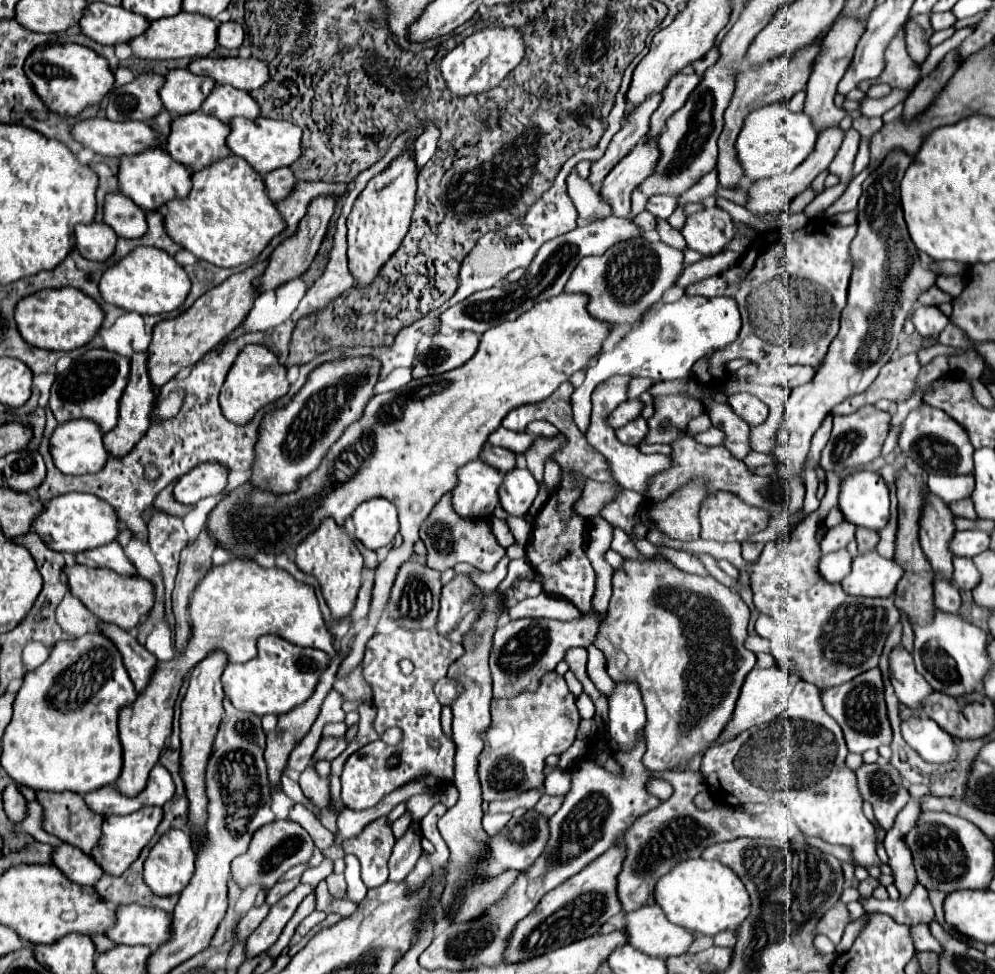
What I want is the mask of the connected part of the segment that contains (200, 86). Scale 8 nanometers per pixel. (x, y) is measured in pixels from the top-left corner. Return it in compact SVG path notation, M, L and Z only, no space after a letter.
M170 70L164 76L164 86L160 88L160 98L164 108L172 116L188 114L200 108L206 94L214 88L214 80L208 76L196 76L190 70Z

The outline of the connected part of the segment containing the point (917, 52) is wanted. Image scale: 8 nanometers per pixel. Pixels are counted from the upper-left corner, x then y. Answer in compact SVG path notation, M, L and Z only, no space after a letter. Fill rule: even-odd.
M916 14L906 20L904 42L906 42L908 54L914 62L920 64L928 56L928 52L930 52L928 38L930 36L932 36L932 28L930 28L930 18L926 14Z

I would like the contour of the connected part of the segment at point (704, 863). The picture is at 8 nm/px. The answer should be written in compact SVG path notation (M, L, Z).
M704 858L680 862L674 870L664 874L654 888L654 898L670 922L706 936L734 930L750 914L750 896L742 880L728 866Z

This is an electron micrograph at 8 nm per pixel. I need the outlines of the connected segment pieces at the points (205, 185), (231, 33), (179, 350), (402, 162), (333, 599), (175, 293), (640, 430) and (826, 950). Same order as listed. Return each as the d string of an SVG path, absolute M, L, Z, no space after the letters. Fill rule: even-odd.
M226 156L206 170L192 174L192 190L186 198L166 202L166 234L196 258L218 266L240 266L252 262L286 224L264 190L262 176L240 156Z
M224 22L218 28L218 44L222 48L240 48L244 42L244 28L238 22Z
M268 260L258 262L244 272L226 278L226 282L202 294L202 298L198 298L198 302L194 302L182 314L176 318L166 318L154 326L152 342L148 346L148 374L156 388L162 388L168 380L172 380L180 368L198 362L206 352L214 350L226 334L244 322L258 296L254 294L254 278L266 270L266 262Z
M406 142L406 150L400 152L386 170L376 174L368 186L360 192L354 208L346 220L348 226L348 264L360 286L370 284L382 264L398 250L402 238L408 232L410 216L414 210L418 166L414 162L414 142Z
M324 518L312 534L308 534L298 546L296 546L296 566L304 572L314 574L320 584L322 584L322 594L334 614L334 618L342 618L350 614L354 608L354 600L358 596L360 584L362 584L362 570L364 570L364 560L362 554L358 552L354 538L344 530L344 526L338 526L332 518Z
M136 246L102 274L98 290L106 304L114 304L142 316L166 314L184 304L190 292L190 278L184 268L176 264L176 260L164 250L158 250L154 246Z
M638 416L638 418L634 418L634 422L628 422L626 426L618 428L618 430L616 430L616 436L618 436L620 442L636 446L636 444L646 436L646 432L648 432L646 420L644 420L642 416Z
M817 935L814 939L814 946L821 955L835 953L835 945L823 935Z

